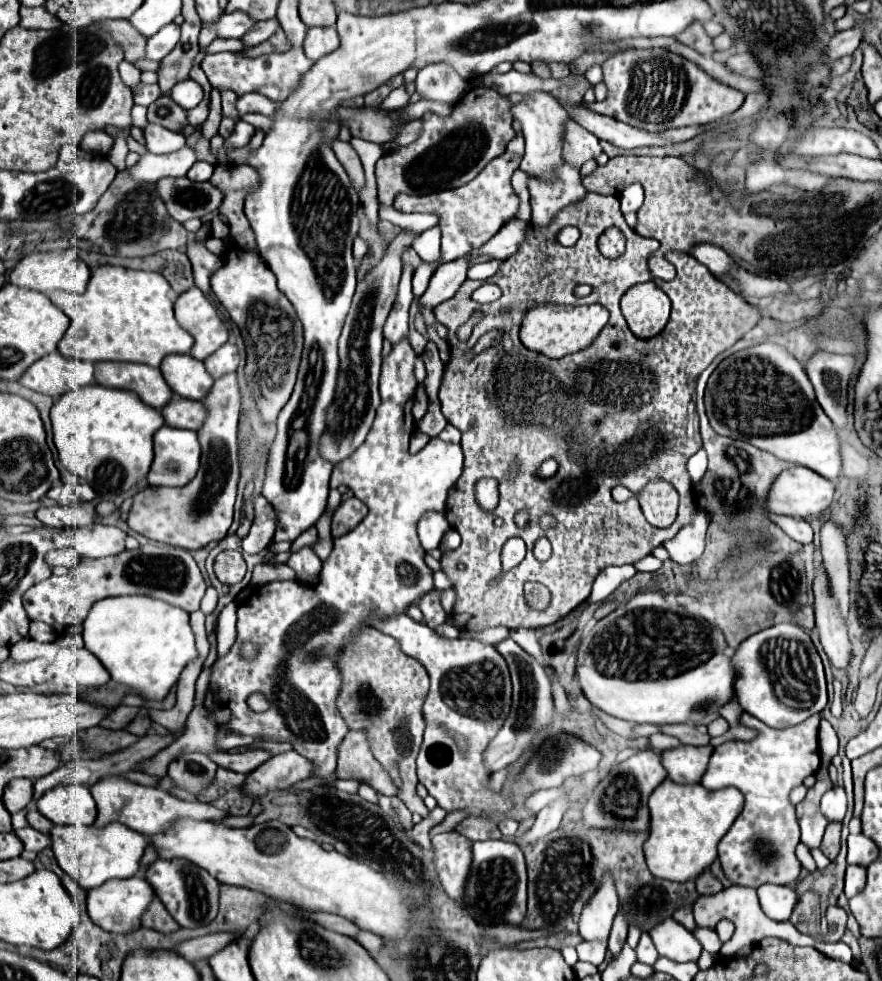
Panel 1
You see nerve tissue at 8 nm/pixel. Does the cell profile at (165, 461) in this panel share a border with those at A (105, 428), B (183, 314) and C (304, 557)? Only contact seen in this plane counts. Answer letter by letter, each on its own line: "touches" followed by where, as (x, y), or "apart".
A: touches (153, 451)
B: apart
C: apart

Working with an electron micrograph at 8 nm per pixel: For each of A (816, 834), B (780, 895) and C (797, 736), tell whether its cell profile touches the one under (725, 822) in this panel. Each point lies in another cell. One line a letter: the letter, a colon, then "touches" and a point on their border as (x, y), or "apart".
A: apart
B: apart
C: touches (736, 817)

